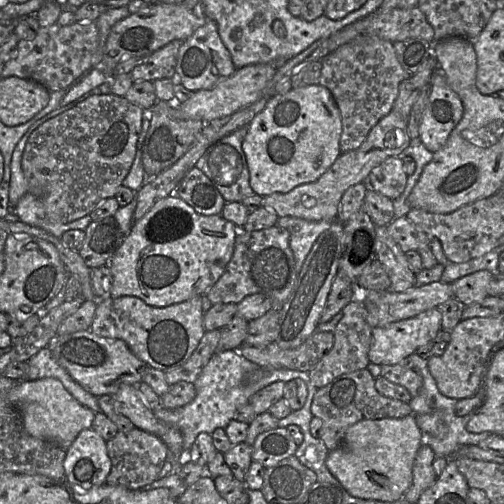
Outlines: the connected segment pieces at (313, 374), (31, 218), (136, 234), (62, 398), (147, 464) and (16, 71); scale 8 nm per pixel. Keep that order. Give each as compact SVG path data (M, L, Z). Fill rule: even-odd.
M352 300L341 313L342 318L333 332L334 343L331 350L308 372L311 383L318 389L342 374L367 368L370 363L368 352L371 345L372 328L367 322L367 310L364 304L360 300Z
M28 192L20 198L13 208L13 213L18 216L21 222L41 228L57 238L61 238L69 230L84 231L90 222L92 222L89 215L85 215L78 220L66 224L51 222L45 215L41 201Z
M172 194L159 200L139 220L135 221L123 243L110 261L112 285L109 296L134 296L153 307L167 307L205 295L218 281L232 259L237 227L219 215L201 215L184 200Z
M55 378L22 381L10 390L8 399L20 412L24 429L30 436L54 442L64 450L81 431L92 428L95 413L79 403Z
M134 428L130 432L120 432L107 441L107 453L111 460L111 471L106 484L137 490L158 479L164 463L167 461L167 447L157 436Z
M75 22L67 26L55 23L40 27L33 40L20 40L17 55L5 63L1 78L33 80L50 92L68 90L92 68L92 57L98 45L99 31L96 22Z

